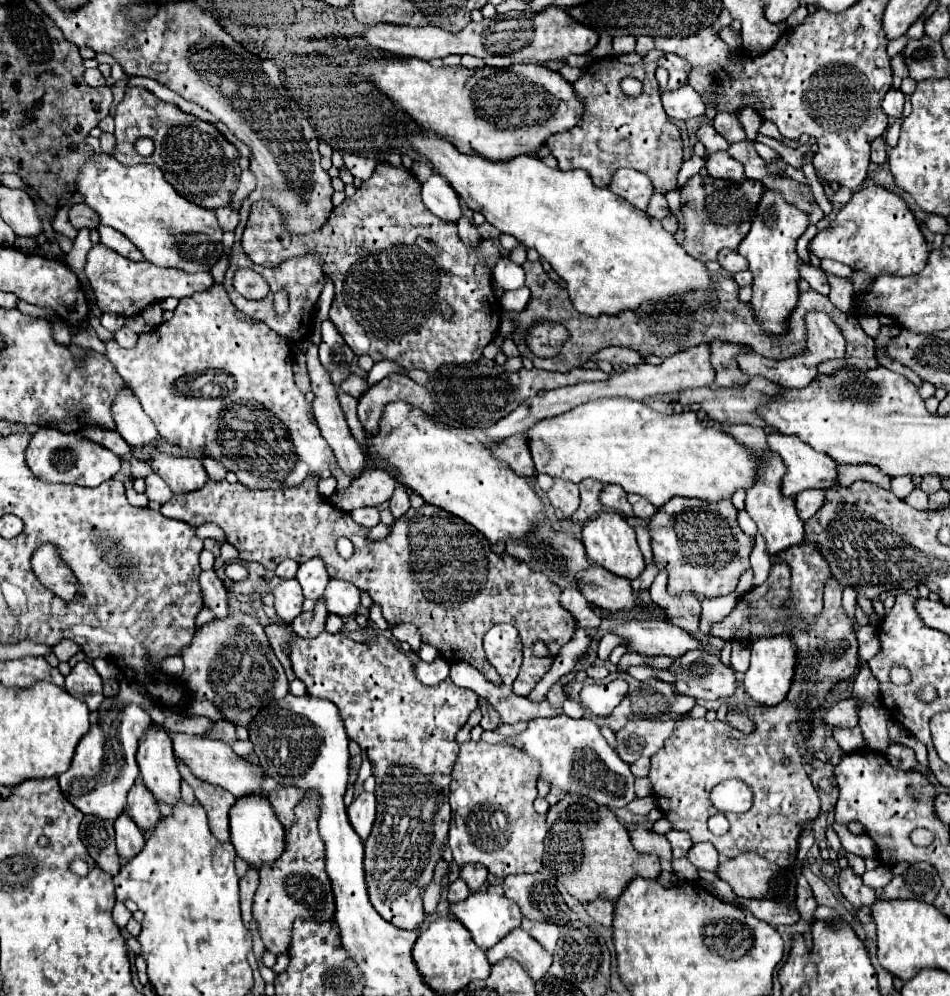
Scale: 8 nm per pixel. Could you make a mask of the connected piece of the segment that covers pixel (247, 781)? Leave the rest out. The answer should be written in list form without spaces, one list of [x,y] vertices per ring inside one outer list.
[[[169,732],[175,756],[203,782],[209,782],[213,786],[221,786],[227,792],[231,792],[235,798],[247,796],[247,794],[261,794],[261,782],[263,774],[261,768],[251,766],[241,756],[237,756],[229,744],[221,740],[213,740],[209,736],[189,736],[179,732]]]

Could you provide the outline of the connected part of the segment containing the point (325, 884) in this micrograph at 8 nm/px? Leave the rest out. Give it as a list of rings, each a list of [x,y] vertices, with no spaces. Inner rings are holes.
[[[307,792],[307,798],[295,808],[295,824],[288,830],[286,848],[273,866],[261,866],[261,884],[255,892],[253,918],[259,926],[265,948],[273,954],[283,954],[291,942],[291,926],[295,918],[333,920],[335,898],[329,876],[325,872],[325,844],[317,830],[317,794]]]

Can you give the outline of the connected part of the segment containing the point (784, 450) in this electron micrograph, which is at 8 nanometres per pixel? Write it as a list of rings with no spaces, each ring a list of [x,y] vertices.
[[[769,434],[769,448],[773,452],[777,452],[785,466],[787,466],[787,474],[783,478],[783,494],[785,496],[795,496],[807,488],[821,488],[821,490],[827,490],[829,486],[835,486],[839,484],[839,472],[837,472],[837,462],[833,458],[829,458],[827,454],[823,452],[817,452],[813,450],[809,444],[801,442],[797,436],[785,436],[785,434]]]

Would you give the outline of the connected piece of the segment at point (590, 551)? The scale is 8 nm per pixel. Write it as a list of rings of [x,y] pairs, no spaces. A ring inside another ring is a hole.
[[[601,512],[593,520],[583,526],[583,544],[587,550],[587,558],[605,570],[623,576],[627,580],[635,580],[645,570],[643,554],[635,540],[635,530],[627,524],[627,520],[619,512]]]

